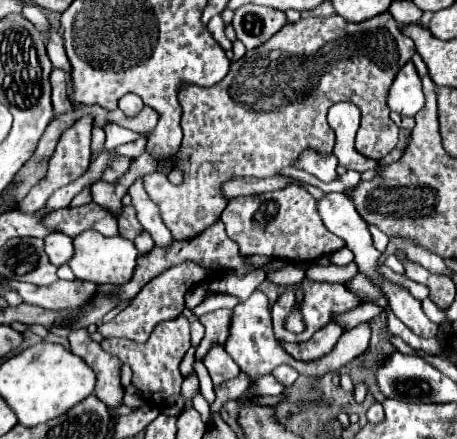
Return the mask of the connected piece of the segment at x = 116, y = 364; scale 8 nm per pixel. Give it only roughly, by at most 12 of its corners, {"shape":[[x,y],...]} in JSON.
{"shape":[[86,330],[70,336],[70,348],[96,374],[96,396],[122,404],[122,362],[90,340]]}

